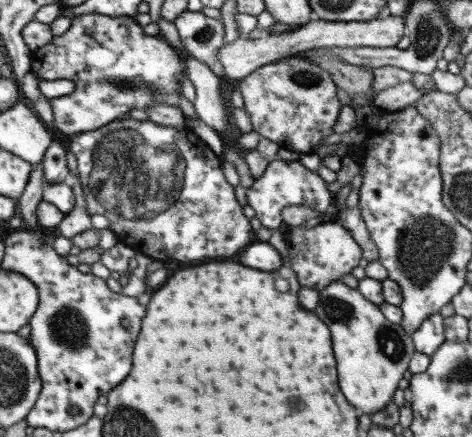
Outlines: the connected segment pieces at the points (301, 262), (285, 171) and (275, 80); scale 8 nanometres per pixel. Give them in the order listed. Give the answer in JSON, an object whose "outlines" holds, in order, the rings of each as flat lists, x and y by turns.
{"outlines":[[[326,221,304,229,304,227,291,226,284,233,284,240,288,246,290,264,300,280,302,286,324,290,331,282,340,281,344,274,358,266,362,260,363,252,354,241,352,234,336,221]],[[277,158,270,161,264,174,247,188,246,196,248,205,255,210,255,217,269,229,282,224,281,210,287,206,306,205,319,213,326,213,332,206,332,192,328,190,321,173,310,172,299,160,290,162]],[[300,55,282,58,274,63,261,66,246,78,242,78,238,86,242,92,244,108,252,122,253,130,261,137,278,144,280,148,300,154,315,152,321,142,335,133,333,126,340,123,339,114,343,105,336,95,337,86,331,74]]]}

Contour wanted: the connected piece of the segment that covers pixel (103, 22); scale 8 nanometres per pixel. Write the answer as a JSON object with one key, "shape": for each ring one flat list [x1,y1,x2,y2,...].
{"shape":[[86,14,86,16,75,16,72,19,71,28,64,34,54,37,46,46,31,51,31,70,38,74,44,80,72,80,76,84,74,92,58,98,49,98,50,107,53,111,53,123,56,129,64,135,76,135,94,131,109,122,119,119,129,118,128,113,135,108,145,111,146,107,152,107,154,103,163,103,166,105,178,106,180,103,180,94,182,94,182,76,186,74,186,64,180,57,180,51,172,47,160,35,146,35,143,27,134,20,134,17,109,17,103,14]]}

